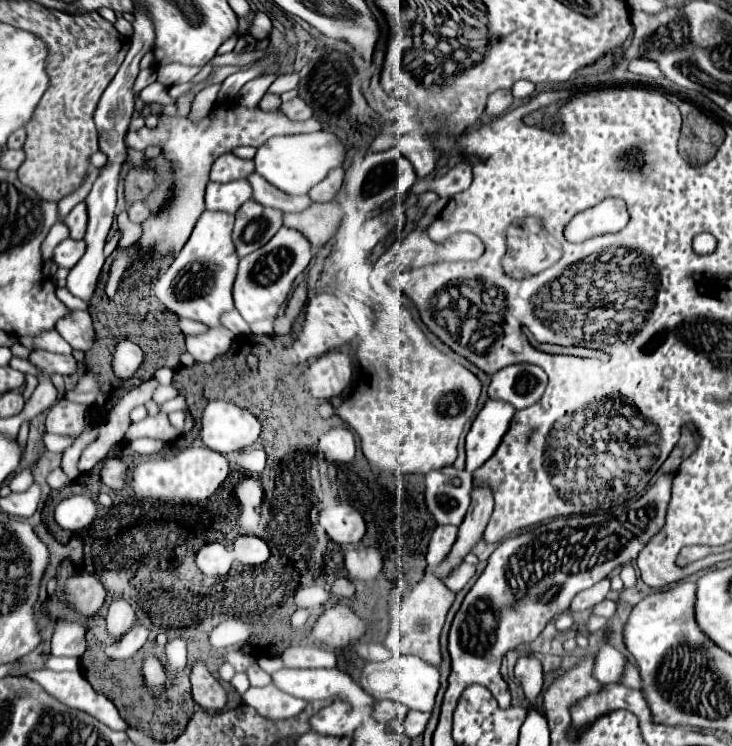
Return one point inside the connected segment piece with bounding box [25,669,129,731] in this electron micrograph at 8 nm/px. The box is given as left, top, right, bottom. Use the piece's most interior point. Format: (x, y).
(72, 689)

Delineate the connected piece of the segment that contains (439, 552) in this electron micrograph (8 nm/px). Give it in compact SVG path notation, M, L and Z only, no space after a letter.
M437 525L435 527L431 541L429 541L427 557L425 557L429 569L435 569L439 563L445 561L445 557L451 551L455 541L457 541L457 527L453 527L453 525Z

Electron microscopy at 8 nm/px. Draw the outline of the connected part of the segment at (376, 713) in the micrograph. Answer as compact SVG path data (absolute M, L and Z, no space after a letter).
M375 701L375 705L371 707L369 713L379 723L389 723L389 721L397 719L399 725L403 727L403 721L405 721L409 709L397 701Z

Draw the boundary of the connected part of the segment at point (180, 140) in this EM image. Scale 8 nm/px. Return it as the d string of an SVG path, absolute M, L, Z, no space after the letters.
M225 101L225 103L215 103L211 107L211 111L201 121L191 121L189 117L163 115L155 129L141 127L139 131L127 133L127 137L125 137L127 147L145 151L149 145L157 145L163 149L165 159L175 163L173 195L157 213L151 213L147 217L147 221L141 223L143 233L139 237L139 245L151 247L151 249L155 249L155 245L163 245L163 253L159 253L159 255L179 253L179 249L189 239L189 235L195 227L195 221L205 211L205 201L203 201L205 187L209 183L211 165L219 155L229 153L241 145L261 147L269 137L275 137L275 135L311 133L311 131L319 131L319 129L321 129L321 123L315 117L311 117L307 121L293 121L281 109L263 111L259 107L249 109L249 107L241 107L235 101Z

